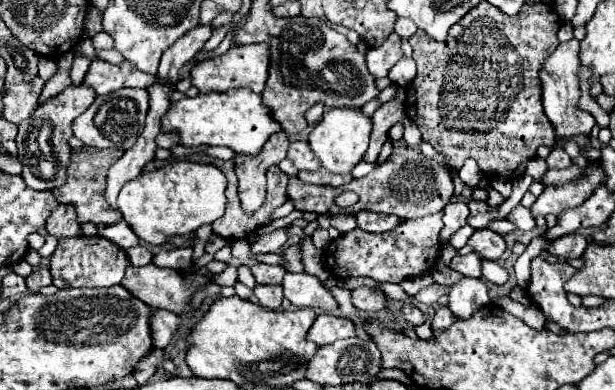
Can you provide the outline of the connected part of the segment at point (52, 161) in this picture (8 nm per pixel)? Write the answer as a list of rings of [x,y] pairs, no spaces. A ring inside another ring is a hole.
[[[69,86],[61,94],[49,98],[43,106],[39,106],[31,118],[19,124],[17,134],[17,148],[19,148],[19,162],[23,164],[23,180],[33,190],[53,190],[65,184],[67,178],[67,164],[71,162],[71,146],[69,138],[73,136],[71,124],[77,116],[81,116],[91,102],[95,100],[95,92],[87,86]]]

